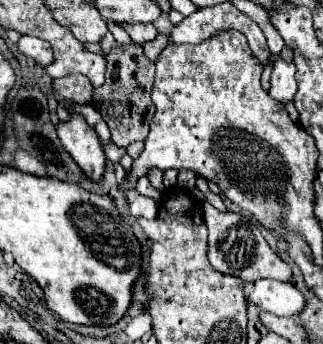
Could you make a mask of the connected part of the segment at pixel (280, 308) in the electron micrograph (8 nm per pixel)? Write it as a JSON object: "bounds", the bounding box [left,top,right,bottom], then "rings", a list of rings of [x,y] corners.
{"bounds":[250,280,306,316],"rings":[[[258,280],[250,294],[250,302],[276,316],[300,314],[306,304],[302,292],[292,282],[278,280]]]}

